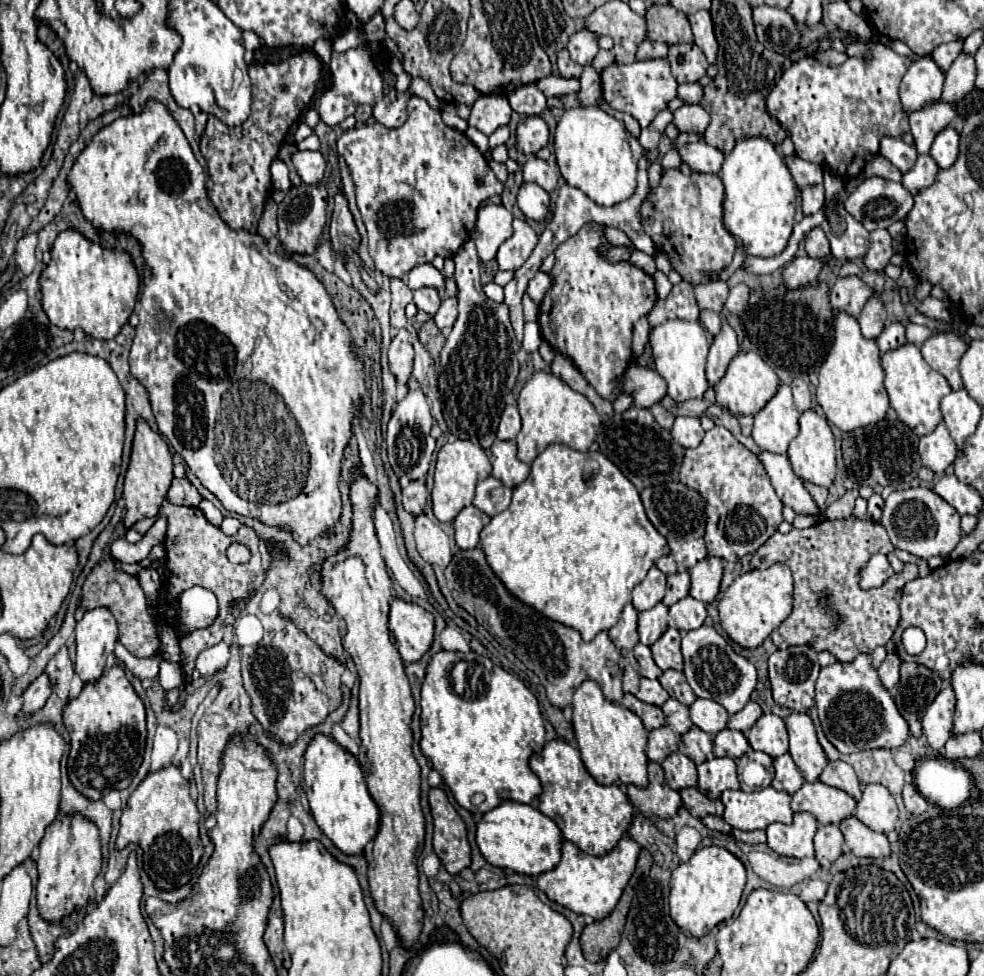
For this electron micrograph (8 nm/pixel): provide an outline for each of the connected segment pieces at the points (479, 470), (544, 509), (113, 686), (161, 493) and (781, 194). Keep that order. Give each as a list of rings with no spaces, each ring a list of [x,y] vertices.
[[[454,440],[446,442],[436,456],[436,474],[434,474],[434,488],[432,488],[432,510],[440,522],[452,522],[456,514],[470,506],[474,500],[474,488],[480,480],[490,476],[490,460],[484,448],[472,444],[470,440]]]
[[[552,444],[548,446],[534,462],[532,462],[532,472],[530,476],[514,488],[514,496],[512,496],[512,504],[496,514],[480,532],[480,542],[482,542],[482,550],[486,554],[486,562],[488,566],[492,568],[492,572],[502,580],[502,584],[508,588],[508,592],[512,596],[516,596],[518,600],[522,600],[524,604],[532,606],[534,610],[538,610],[540,614],[544,614],[546,618],[554,620],[554,622],[560,622],[568,628],[574,628],[580,632],[582,640],[590,642],[598,632],[602,630],[610,630],[618,618],[620,618],[620,612],[622,608],[632,600],[632,588],[636,584],[640,584],[644,578],[646,578],[646,572],[654,566],[654,562],[668,554],[670,548],[666,544],[666,538],[662,534],[658,534],[658,530],[650,524],[650,520],[646,518],[646,512],[644,512],[644,506],[642,506],[642,500],[640,500],[640,494],[638,490],[634,488],[634,484],[610,462],[606,460],[606,456],[602,456],[600,452],[578,452],[578,450],[572,450],[564,444]]]
[[[120,666],[110,668],[98,684],[86,684],[80,696],[66,704],[64,726],[70,736],[68,778],[78,792],[90,800],[100,800],[110,790],[130,786],[142,764],[146,744],[146,712]]]
[[[138,418],[132,452],[130,452],[130,464],[124,478],[124,500],[126,500],[126,510],[128,510],[124,516],[126,528],[130,528],[134,522],[142,518],[152,518],[158,514],[160,504],[166,498],[166,492],[172,484],[172,478],[174,478],[172,454],[168,450],[168,444],[158,432],[152,432],[152,428],[142,418]]]
[[[766,138],[740,140],[726,156],[720,178],[724,182],[724,228],[740,240],[746,254],[760,258],[778,256],[792,234],[796,184],[774,144]]]

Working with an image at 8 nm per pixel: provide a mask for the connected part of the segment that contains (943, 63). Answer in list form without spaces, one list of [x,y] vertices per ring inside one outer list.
[[[954,40],[954,42],[948,42],[948,44],[940,44],[940,46],[932,52],[932,58],[934,58],[936,64],[940,66],[940,70],[946,72],[960,52],[962,52],[962,40]]]

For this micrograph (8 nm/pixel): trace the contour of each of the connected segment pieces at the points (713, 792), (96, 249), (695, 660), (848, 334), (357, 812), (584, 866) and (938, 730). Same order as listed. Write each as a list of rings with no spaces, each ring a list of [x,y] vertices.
[[[712,758],[698,764],[698,790],[710,800],[718,800],[724,790],[740,788],[736,762],[732,758]]]
[[[68,228],[58,234],[52,246],[52,258],[42,270],[40,286],[42,306],[52,324],[64,330],[76,330],[80,326],[88,336],[110,340],[134,312],[140,276],[128,252],[104,248],[78,230]]]
[[[700,626],[682,636],[684,654],[684,674],[698,698],[710,698],[722,704],[730,714],[742,710],[750,700],[756,686],[756,668],[742,656],[738,656],[732,646],[710,626]]]
[[[842,312],[836,314],[834,326],[836,338],[826,362],[818,372],[820,384],[816,388],[816,400],[826,418],[836,428],[840,428],[842,432],[854,432],[856,428],[878,424],[886,418],[890,404],[884,390],[884,372],[880,366],[880,352],[876,342],[866,340],[860,334],[860,326],[852,316],[846,316]]]
[[[316,734],[304,752],[304,790],[310,800],[310,812],[322,832],[344,852],[360,854],[378,832],[378,808],[370,800],[362,768],[354,754],[342,748],[332,736]]]
[[[622,836],[620,842],[604,856],[584,854],[568,840],[562,840],[562,858],[558,866],[552,868],[550,872],[538,874],[536,884],[552,902],[558,902],[560,906],[576,914],[586,914],[592,916],[594,920],[602,920],[602,916],[606,916],[606,912],[612,912],[614,904],[618,904],[622,890],[636,868],[638,852],[640,846],[628,836]]]
[[[948,686],[936,696],[936,700],[930,704],[930,708],[922,718],[924,734],[928,738],[928,744],[934,750],[942,750],[946,740],[950,738],[954,706],[956,706],[956,696],[954,696],[954,690]]]

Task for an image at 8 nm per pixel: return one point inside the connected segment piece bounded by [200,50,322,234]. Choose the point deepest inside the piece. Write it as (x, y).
(239, 157)

